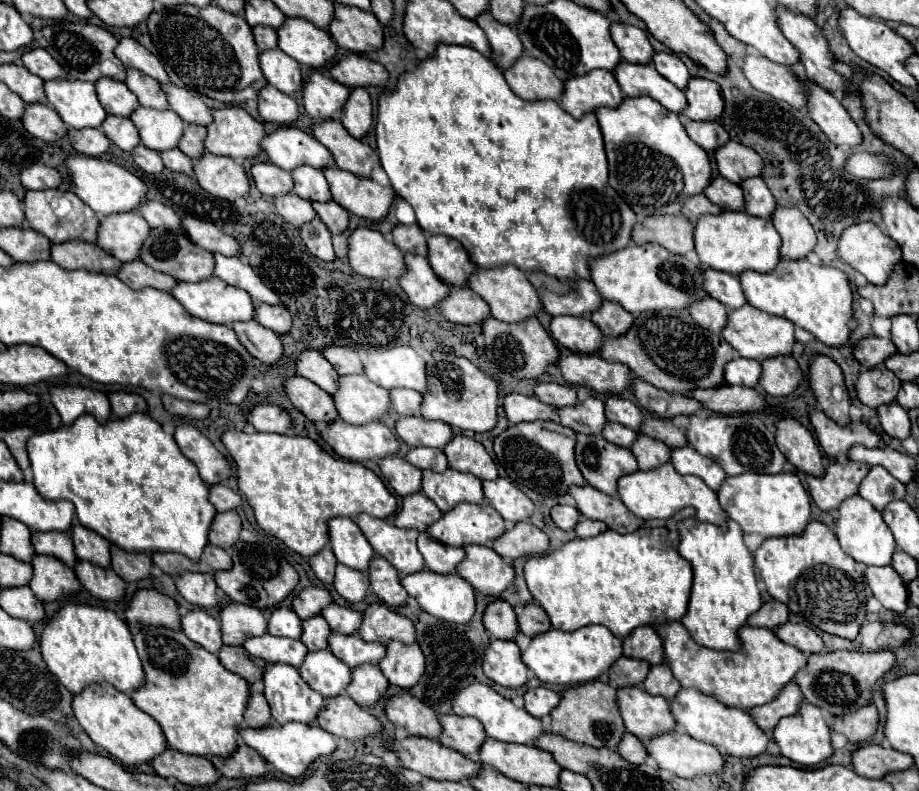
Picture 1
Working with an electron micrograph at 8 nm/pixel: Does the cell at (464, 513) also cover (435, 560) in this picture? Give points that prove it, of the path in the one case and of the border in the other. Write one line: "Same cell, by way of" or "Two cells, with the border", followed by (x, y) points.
Two cells, with the border (426, 532), (430, 537), (436, 539), (437, 542), (445, 543), (446, 545), (452, 547), (464, 548)

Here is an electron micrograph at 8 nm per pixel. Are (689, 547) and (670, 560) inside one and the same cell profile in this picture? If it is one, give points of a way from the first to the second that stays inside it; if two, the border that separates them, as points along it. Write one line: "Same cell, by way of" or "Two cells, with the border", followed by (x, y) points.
Two cells, with the border (677, 529), (680, 536), (677, 548), (678, 553), (680, 557), (683, 557), (690, 563), (693, 573), (688, 608), (680, 621)

